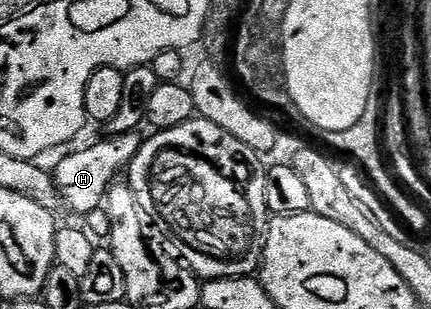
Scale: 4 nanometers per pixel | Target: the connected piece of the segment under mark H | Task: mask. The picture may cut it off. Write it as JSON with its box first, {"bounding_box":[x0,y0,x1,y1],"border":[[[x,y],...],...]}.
{"bounding_box":[54,130,142,216],"border":[[[135,130],[108,136],[105,139],[105,142],[96,142],[93,146],[86,147],[85,150],[73,149],[64,157],[62,164],[58,164],[58,168],[54,172],[56,187],[65,207],[69,211],[72,209],[80,216],[86,216],[105,205],[112,183],[127,171],[134,156],[140,151],[142,141],[141,135]]]}

